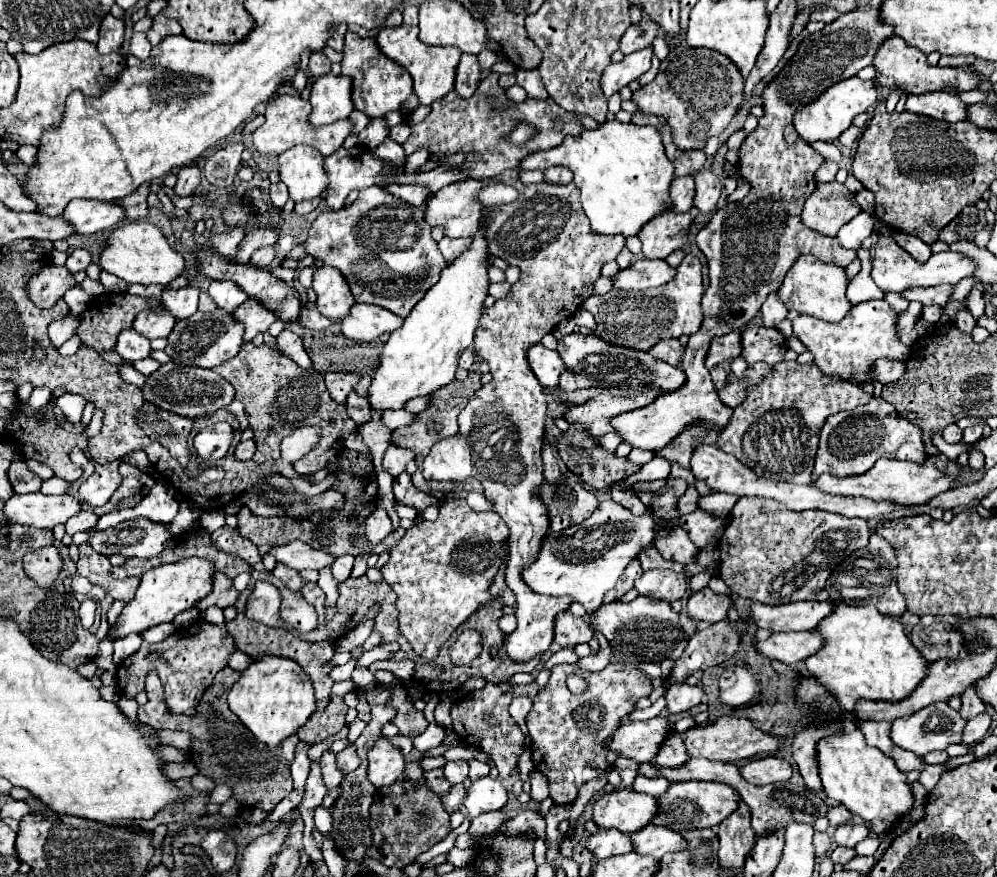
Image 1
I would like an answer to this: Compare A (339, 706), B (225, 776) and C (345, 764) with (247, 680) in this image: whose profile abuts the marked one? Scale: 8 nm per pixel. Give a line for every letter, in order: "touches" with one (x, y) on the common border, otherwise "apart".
A: touches (305, 721)
B: touches (245, 725)
C: apart

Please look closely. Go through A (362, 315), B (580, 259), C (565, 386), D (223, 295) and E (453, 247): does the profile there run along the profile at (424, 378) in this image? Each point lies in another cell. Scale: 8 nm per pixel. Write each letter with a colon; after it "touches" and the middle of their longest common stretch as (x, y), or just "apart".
A: touches (399, 327)
B: touches (485, 240)
C: apart
D: apart
E: touches (464, 252)

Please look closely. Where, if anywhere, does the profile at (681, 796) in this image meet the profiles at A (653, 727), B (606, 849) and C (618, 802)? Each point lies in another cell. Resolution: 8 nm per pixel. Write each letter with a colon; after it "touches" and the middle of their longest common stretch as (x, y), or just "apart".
A: apart
B: apart
C: touches (659, 808)

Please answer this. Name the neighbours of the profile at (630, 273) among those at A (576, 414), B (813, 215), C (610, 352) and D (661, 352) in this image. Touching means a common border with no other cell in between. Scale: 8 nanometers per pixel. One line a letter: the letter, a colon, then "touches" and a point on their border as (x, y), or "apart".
A: apart
B: apart
C: apart
D: apart

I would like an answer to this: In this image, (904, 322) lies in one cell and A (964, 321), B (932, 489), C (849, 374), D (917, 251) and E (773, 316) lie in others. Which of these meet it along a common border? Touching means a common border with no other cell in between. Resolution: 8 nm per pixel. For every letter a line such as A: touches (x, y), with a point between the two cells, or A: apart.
A: apart
B: apart
C: touches (898, 335)
D: apart
E: apart

